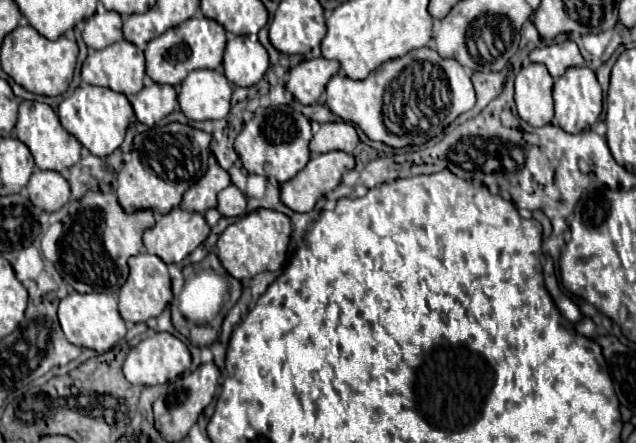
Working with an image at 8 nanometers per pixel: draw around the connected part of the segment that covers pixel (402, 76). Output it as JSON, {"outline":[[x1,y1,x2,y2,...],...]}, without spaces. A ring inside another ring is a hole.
{"outline":[[418,48,408,52,402,58,384,62,378,70,374,70,366,80,350,80,344,74,336,74,330,78,330,82,326,84,326,106,340,116,346,122,352,122,356,126,360,126,360,130,370,138,370,140,378,140,392,148,404,148,404,146,420,146,424,142,428,142,430,138,438,136,452,120,456,120,462,112,470,110,476,104,476,94,470,82,468,72,464,70,464,66,456,60,446,60,440,58,440,54,432,48]]}

